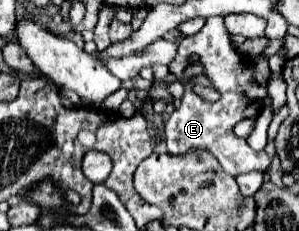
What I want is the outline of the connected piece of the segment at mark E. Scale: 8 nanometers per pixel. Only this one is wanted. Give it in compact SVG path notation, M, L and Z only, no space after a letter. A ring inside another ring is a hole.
M221 16L207 18L201 32L181 40L177 58L169 64L171 74L175 74L177 78L183 74L189 54L197 54L201 58L201 64L205 66L205 74L211 78L211 82L217 88L217 92L221 94L221 98L217 102L207 104L197 94L193 94L193 90L187 86L181 106L165 122L165 142L167 142L169 154L187 154L187 150L207 150L209 154L213 154L219 160L223 170L231 176L251 172L253 168L261 170L261 172L267 170L271 160L265 154L265 150L255 152L249 148L249 144L245 140L241 140L233 134L233 126L237 124L237 120L251 118L261 112L263 100L267 96L267 88L259 88L253 82L251 64L245 64L241 60L241 56L231 48L231 34L227 34L227 28L223 26ZM253 154L257 154L255 164L253 164Z

